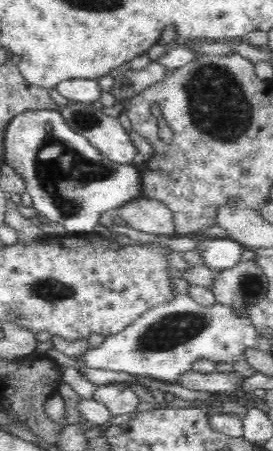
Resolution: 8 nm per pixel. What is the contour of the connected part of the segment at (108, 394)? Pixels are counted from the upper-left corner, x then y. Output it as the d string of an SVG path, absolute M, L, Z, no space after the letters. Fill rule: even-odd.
M124 383L98 386L93 399L106 405L110 409L111 416L122 416L128 412L135 412L136 407L140 404L138 396Z

